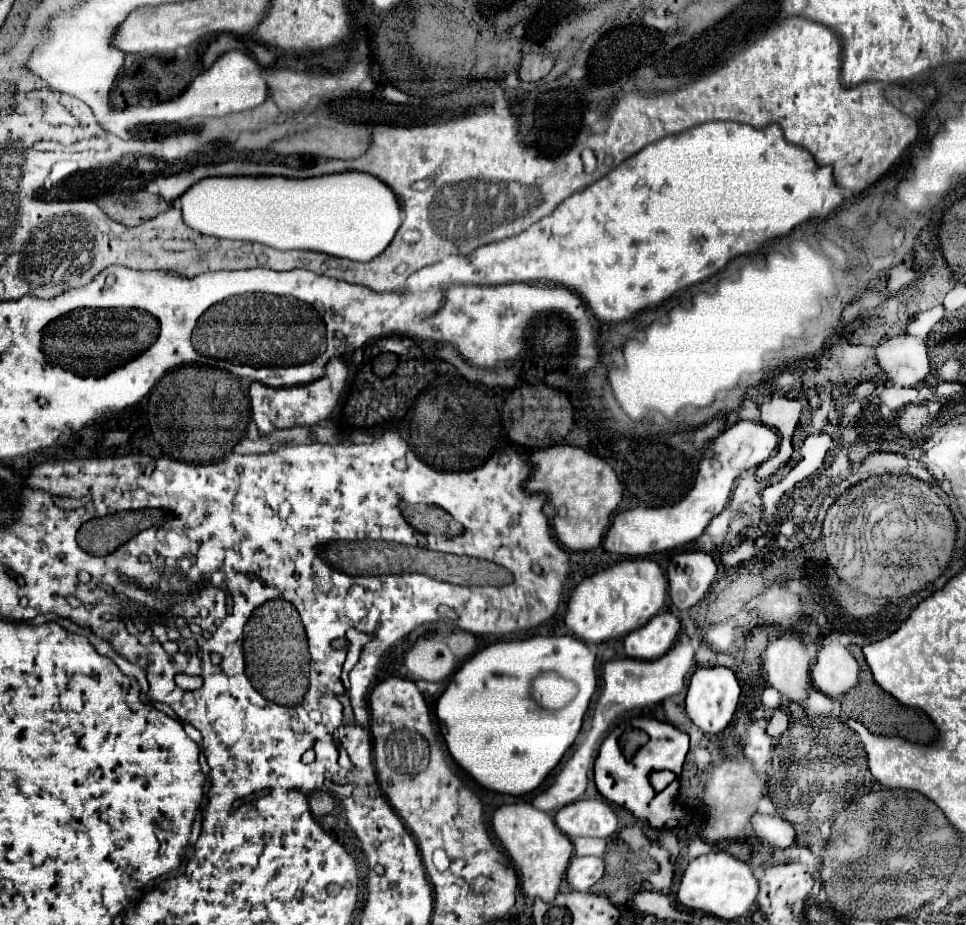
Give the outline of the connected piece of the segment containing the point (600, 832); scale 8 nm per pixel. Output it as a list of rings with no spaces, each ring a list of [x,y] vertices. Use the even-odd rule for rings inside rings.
[[[602,799],[576,801],[556,813],[556,825],[568,837],[612,837],[616,831],[616,815]]]

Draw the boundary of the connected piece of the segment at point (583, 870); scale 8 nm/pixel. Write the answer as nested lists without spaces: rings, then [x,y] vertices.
[[[574,855],[570,861],[570,867],[566,871],[566,881],[576,891],[588,891],[602,875],[604,875],[604,859],[602,857]]]

